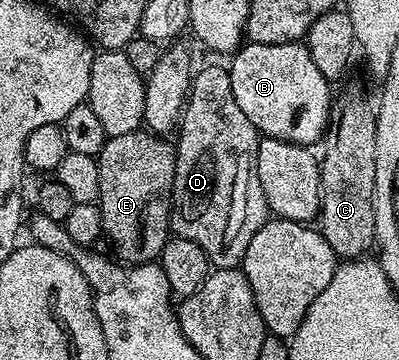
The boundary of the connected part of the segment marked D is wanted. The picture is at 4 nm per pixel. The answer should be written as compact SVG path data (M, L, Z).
M222 64L196 70L175 137L177 158L169 227L173 237L199 243L213 269L238 268L251 235L270 216L257 174L258 140L256 127L235 103L228 68Z

